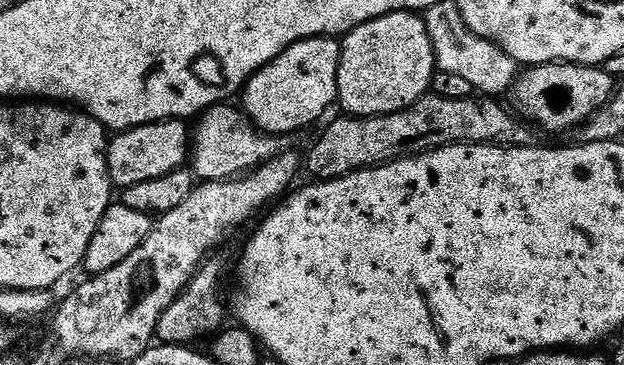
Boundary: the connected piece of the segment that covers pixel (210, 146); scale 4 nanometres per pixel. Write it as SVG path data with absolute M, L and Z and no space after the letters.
M232 103L211 105L195 122L196 129L194 125L190 137L190 168L200 181L229 181L232 177L251 173L285 152L283 136L260 132L243 108L234 106Z

